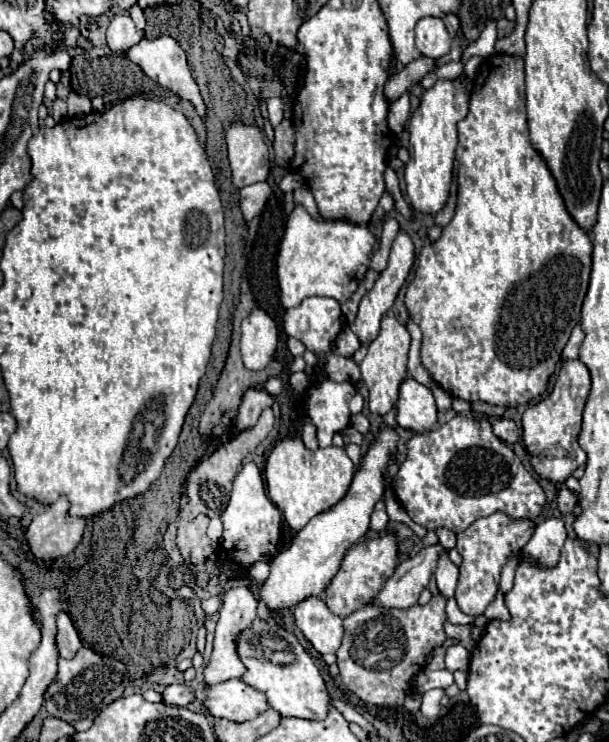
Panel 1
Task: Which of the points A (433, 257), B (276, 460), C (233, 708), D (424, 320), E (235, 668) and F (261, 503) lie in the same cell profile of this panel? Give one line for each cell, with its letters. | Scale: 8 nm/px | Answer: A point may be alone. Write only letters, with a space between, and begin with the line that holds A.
A D
B
C
E
F

